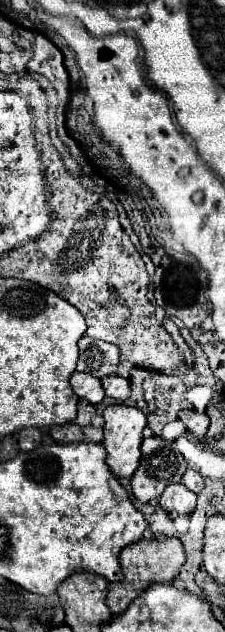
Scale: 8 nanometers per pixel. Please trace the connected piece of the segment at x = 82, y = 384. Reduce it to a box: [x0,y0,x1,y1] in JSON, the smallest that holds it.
[70,371,104,405]

